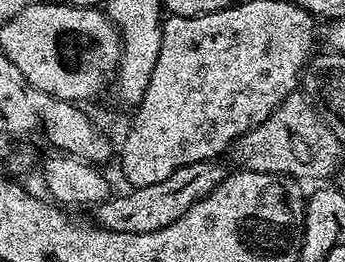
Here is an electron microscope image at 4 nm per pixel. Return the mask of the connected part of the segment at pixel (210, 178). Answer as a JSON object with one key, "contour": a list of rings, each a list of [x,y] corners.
{"contour":[[[211,160],[181,166],[176,168],[176,172],[172,172],[172,176],[168,176],[168,180],[160,180],[160,184],[133,187],[129,191],[131,194],[122,194],[119,198],[111,196],[105,202],[99,202],[93,207],[93,221],[112,232],[143,234],[168,228],[168,224],[180,220],[180,216],[184,216],[184,212],[188,212],[192,204],[209,196],[226,179],[227,167],[222,167],[220,163],[221,161]]]}

